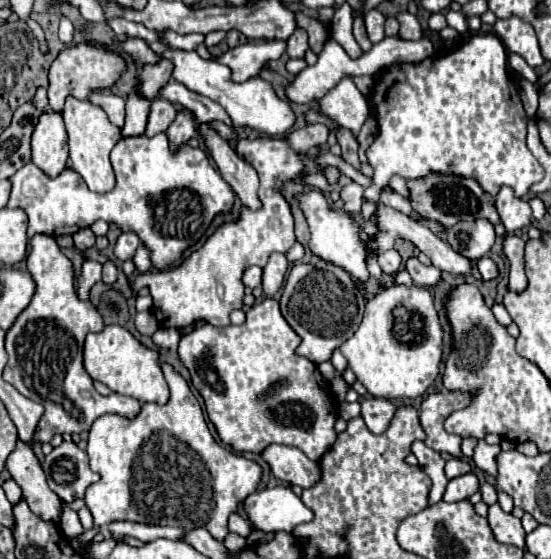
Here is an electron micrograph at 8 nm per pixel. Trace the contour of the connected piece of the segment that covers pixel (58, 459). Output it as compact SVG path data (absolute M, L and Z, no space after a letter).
M62 442L44 460L44 474L48 486L64 500L82 498L86 488L100 476L90 470L88 456L74 442Z

